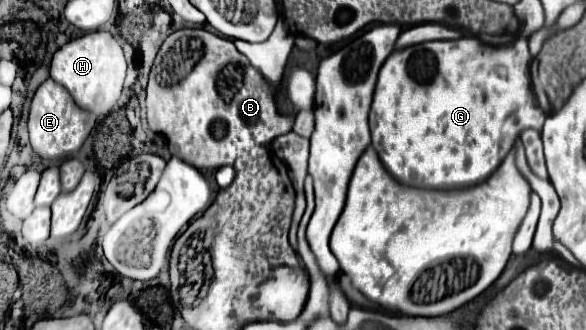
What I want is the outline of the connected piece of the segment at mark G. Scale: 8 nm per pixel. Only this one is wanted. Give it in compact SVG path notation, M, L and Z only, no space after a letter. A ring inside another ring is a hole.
M463 36L459 40L435 40L395 50L379 72L369 114L373 148L383 166L401 184L415 188L451 190L473 186L489 178L503 162L517 136L527 128L541 130L547 118L545 112L541 114L531 88L529 62L531 54L525 38L517 38L511 48L495 48L481 42L477 36ZM421 58L433 58L433 78L429 78L429 82L417 82L417 78L413 78L413 62L421 62Z

